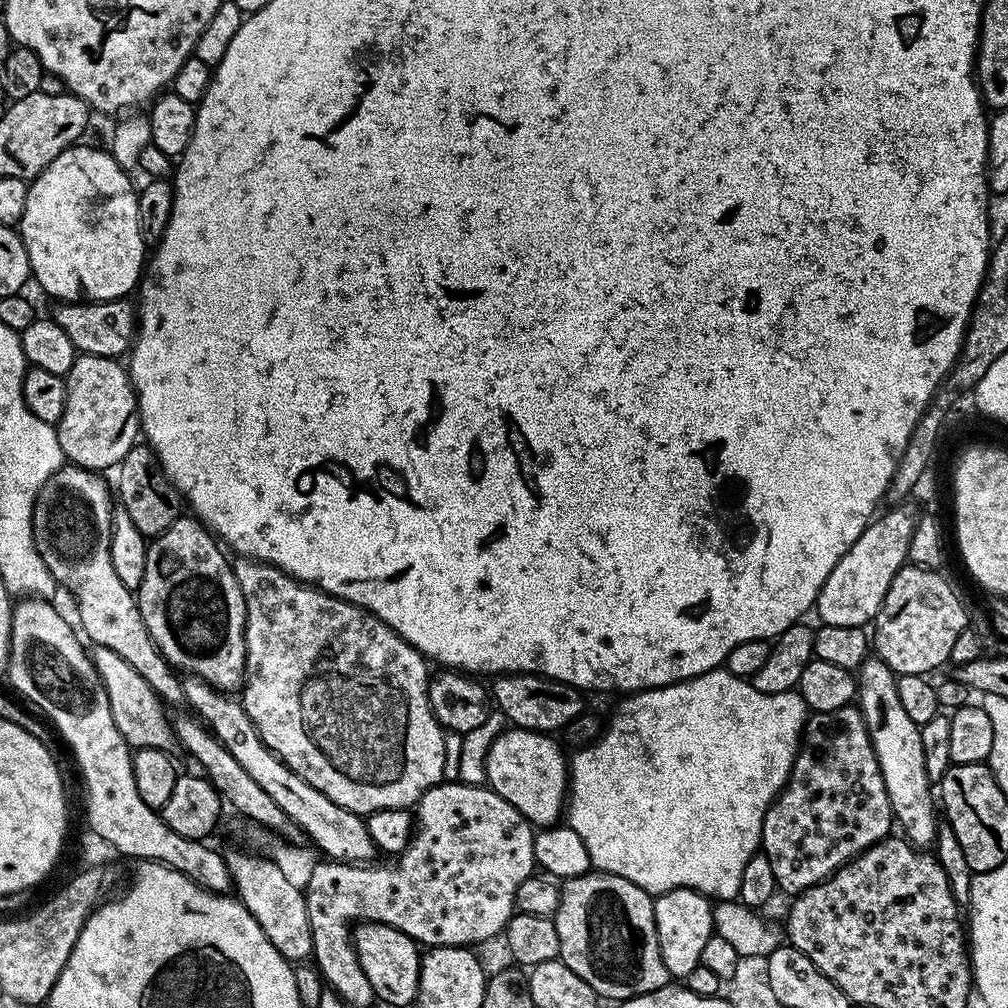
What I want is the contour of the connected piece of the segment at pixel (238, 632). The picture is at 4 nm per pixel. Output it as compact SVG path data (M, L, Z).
M181 514L164 533L157 536L147 545L146 570L142 574L142 582L135 593L136 602L140 606L142 622L150 634L150 638L155 642L156 649L173 668L188 676L199 676L201 680L205 680L205 682L211 684L213 688L219 690L221 693L232 694L235 693L235 688L237 691L244 682L244 667L246 666L246 638L244 637L246 602L244 601L244 595L240 589L238 578L232 573L232 564L230 560L224 557L225 549L218 543L217 537L209 529L205 528L199 519L193 518L191 515L188 515L188 517L187 515Z

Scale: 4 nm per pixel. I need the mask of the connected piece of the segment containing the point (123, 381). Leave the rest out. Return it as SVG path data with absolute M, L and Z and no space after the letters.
M80 354L70 366L66 383L66 410L62 410L62 418L55 425L65 461L89 470L115 469L138 443L142 432L136 391L127 367L111 356Z

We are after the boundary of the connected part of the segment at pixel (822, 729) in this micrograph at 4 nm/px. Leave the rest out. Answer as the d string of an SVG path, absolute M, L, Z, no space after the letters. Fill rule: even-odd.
M849 706L838 710L830 710L829 712L812 712L808 717L808 723L804 725L800 752L796 756L792 773L788 775L788 781L784 784L784 789L777 796L776 801L766 810L766 818L760 835L762 855L770 862L770 866L774 870L777 889L781 893L792 892L791 894L799 894L808 888L813 888L816 884L820 884L828 876L831 876L841 866L848 863L848 861L854 859L855 856L861 856L870 846L874 846L878 841L885 839L891 833L888 832L891 828L894 828L892 807L888 801L886 786L882 782L882 770L878 766L878 758L874 752L872 739L859 707Z

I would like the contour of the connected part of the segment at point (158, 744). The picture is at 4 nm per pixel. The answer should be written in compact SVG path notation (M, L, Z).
M96 646L91 649L90 655L98 678L106 690L106 698L110 700L114 726L118 726L118 734L126 738L129 748L153 748L171 753L172 747L175 749L178 744L176 734L170 718L168 720L164 714L165 707L150 682L146 682L146 678L142 678L142 674L138 674L138 670L134 670L134 666L130 666L130 662L122 658L122 654L114 654L114 650Z

